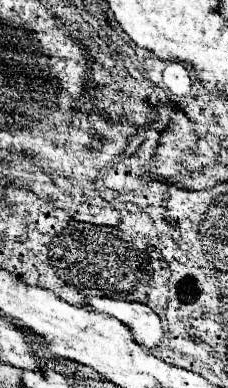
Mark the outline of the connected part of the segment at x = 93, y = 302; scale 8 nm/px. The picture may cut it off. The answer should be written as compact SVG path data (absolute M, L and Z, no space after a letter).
M89 298L87 304L97 312L105 312L121 320L133 332L133 340L145 348L155 348L163 338L159 316L145 304L109 298Z

